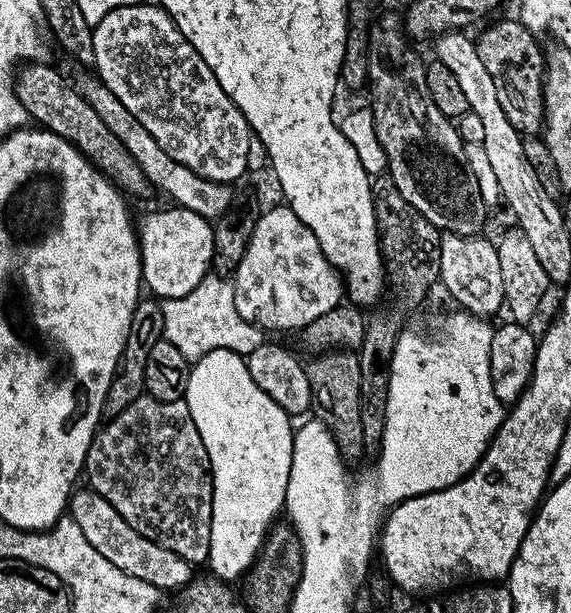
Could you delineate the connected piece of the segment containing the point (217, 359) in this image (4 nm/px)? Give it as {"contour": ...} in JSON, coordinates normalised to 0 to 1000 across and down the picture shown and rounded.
{"contour":[[[370,571],[356,584],[343,587],[336,599],[333,599],[331,622],[327,623],[322,651],[327,656],[327,669],[335,669],[335,682],[342,688],[342,701],[349,701],[349,715],[356,715],[356,728],[366,742],[366,765],[373,768],[370,891],[366,892],[363,927],[378,945],[396,949],[410,949],[408,946],[415,945],[420,948],[434,935],[457,900],[457,889],[462,887],[466,874],[471,873],[473,861],[480,860],[482,850],[487,847],[483,842],[489,838],[494,840],[499,825],[499,808],[503,806],[503,786],[510,773],[510,747],[513,746],[515,687],[510,684],[506,674],[496,669],[496,662],[489,662],[489,656],[482,656],[482,649],[475,649],[475,643],[468,643],[461,636],[454,636],[454,630],[447,630],[447,617],[440,617],[440,604],[433,604],[429,591],[431,582],[420,581],[417,574],[406,574],[405,571]]]}

